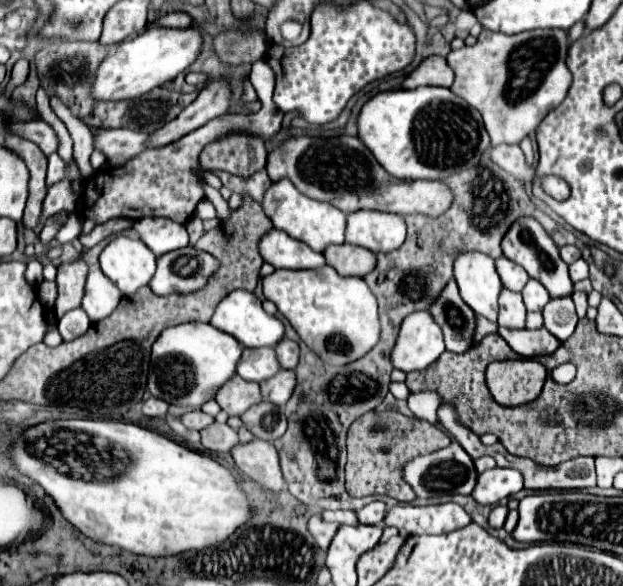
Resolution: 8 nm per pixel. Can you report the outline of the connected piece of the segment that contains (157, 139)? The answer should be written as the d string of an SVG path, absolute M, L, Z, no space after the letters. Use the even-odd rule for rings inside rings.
M210 82L200 96L178 114L178 118L148 136L146 148L160 148L176 142L188 132L194 132L194 128L200 128L218 114L224 114L228 110L228 98L230 90L226 82Z

